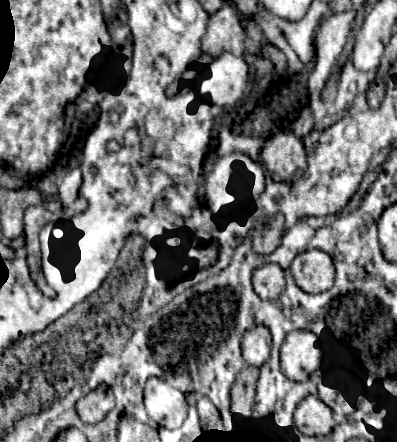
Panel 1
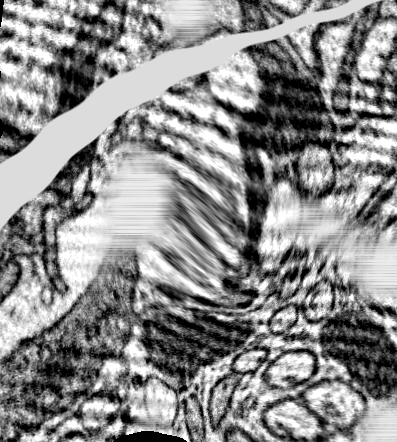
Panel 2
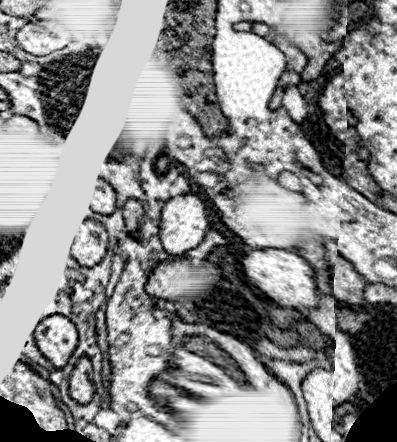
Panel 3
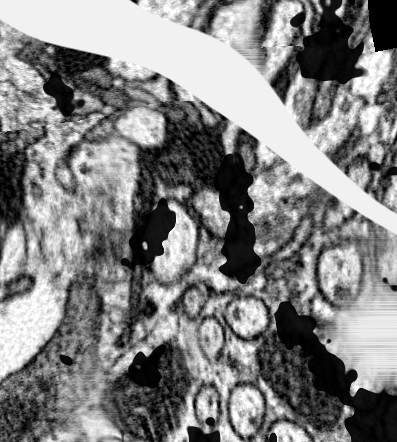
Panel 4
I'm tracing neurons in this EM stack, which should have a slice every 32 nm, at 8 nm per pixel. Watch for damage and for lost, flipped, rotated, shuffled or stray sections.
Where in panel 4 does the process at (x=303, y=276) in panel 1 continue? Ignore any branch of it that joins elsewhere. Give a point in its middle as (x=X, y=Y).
(x=248, y=319)

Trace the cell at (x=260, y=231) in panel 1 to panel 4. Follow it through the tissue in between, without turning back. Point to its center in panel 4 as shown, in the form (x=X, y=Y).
(x=193, y=302)

